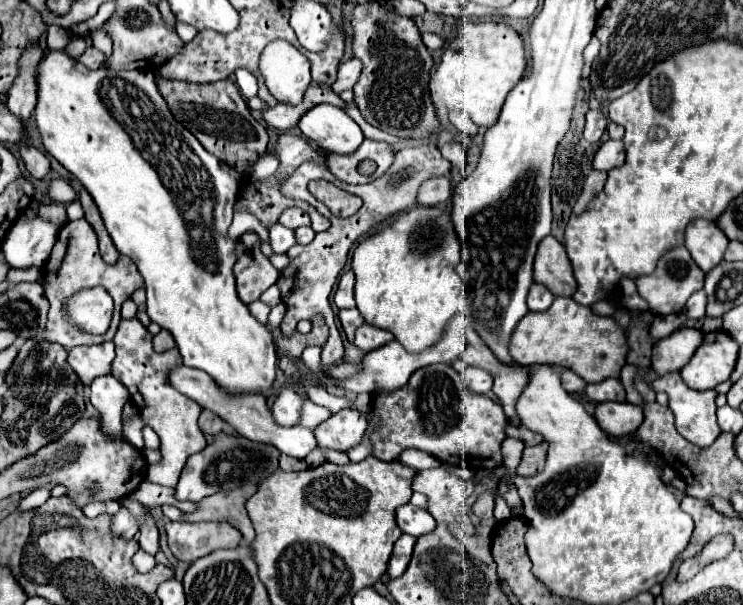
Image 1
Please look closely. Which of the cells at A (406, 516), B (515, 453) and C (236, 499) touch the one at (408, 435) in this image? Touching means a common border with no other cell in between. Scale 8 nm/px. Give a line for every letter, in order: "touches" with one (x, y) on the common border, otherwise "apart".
A: apart
B: touches (501, 451)
C: apart

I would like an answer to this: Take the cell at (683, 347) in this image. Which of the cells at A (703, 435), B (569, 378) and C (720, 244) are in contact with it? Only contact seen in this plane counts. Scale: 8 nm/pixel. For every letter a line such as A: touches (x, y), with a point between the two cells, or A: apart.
A: touches (669, 373)
B: apart
C: apart

